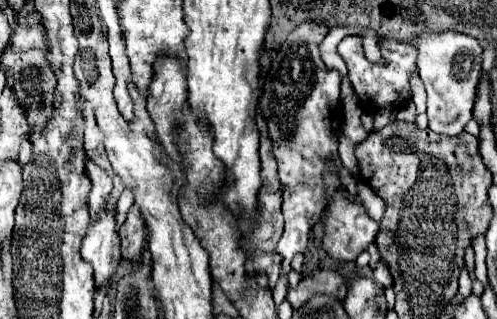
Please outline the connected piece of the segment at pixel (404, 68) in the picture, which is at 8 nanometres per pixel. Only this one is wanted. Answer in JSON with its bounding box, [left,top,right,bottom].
[339,36,417,114]

